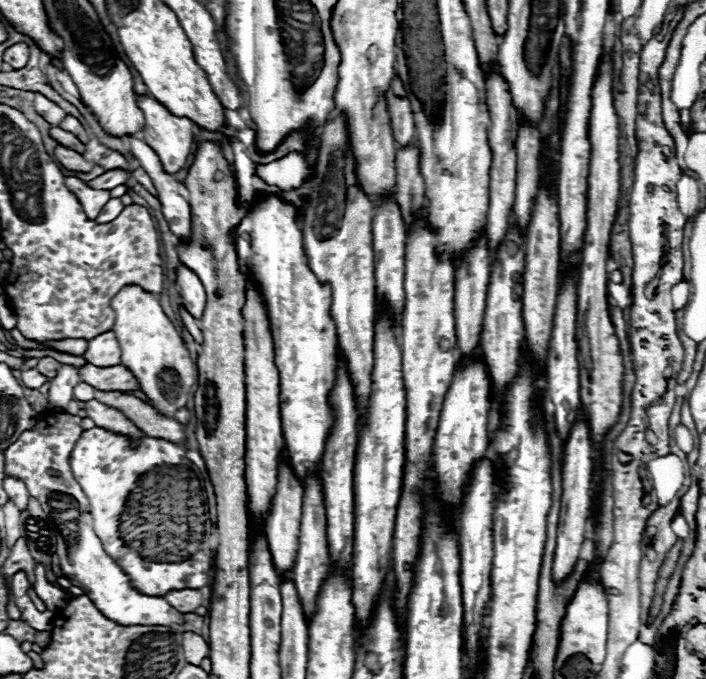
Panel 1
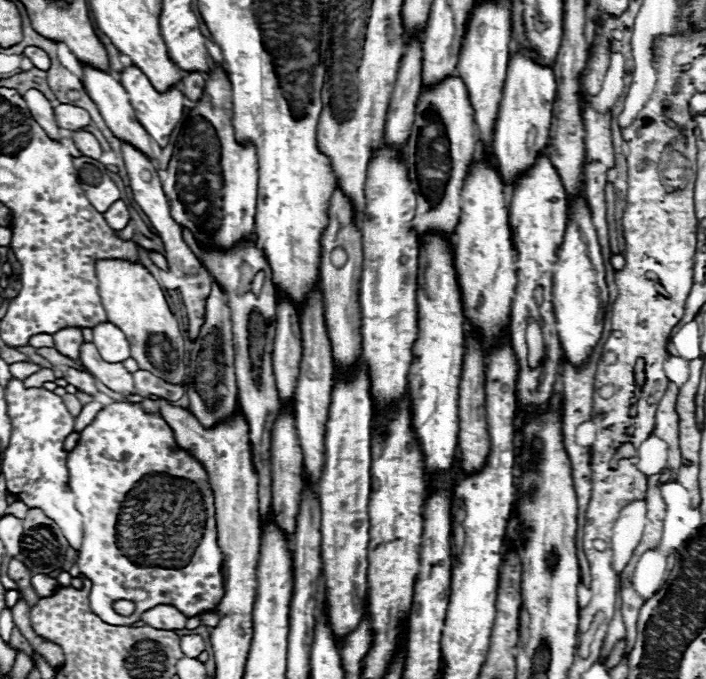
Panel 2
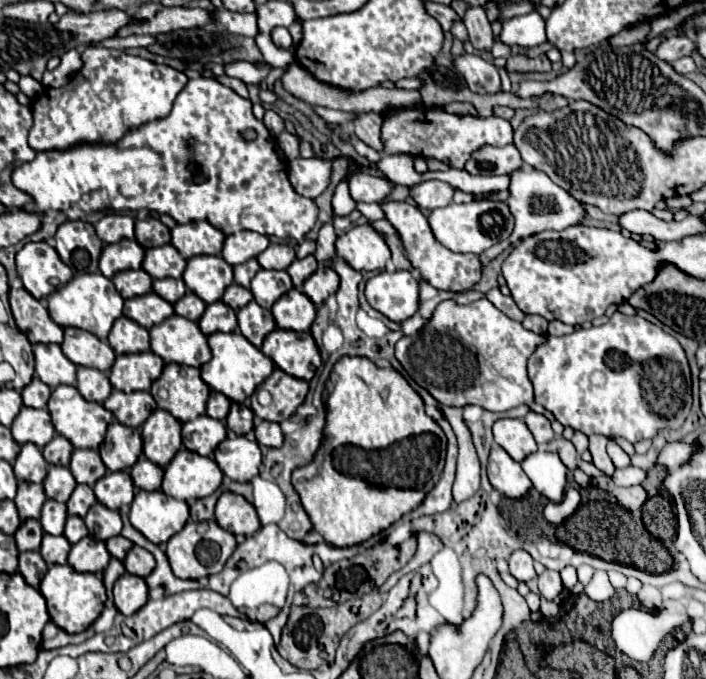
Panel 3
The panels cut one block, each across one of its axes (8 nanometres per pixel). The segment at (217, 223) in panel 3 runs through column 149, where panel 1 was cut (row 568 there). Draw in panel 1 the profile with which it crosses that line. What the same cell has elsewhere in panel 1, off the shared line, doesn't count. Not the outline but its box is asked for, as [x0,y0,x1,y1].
[70,428,210,596]

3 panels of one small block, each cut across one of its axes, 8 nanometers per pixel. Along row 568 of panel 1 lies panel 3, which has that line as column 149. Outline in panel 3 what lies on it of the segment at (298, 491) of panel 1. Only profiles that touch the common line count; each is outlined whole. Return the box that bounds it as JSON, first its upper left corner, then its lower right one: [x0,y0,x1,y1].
[112,270,152,298]

